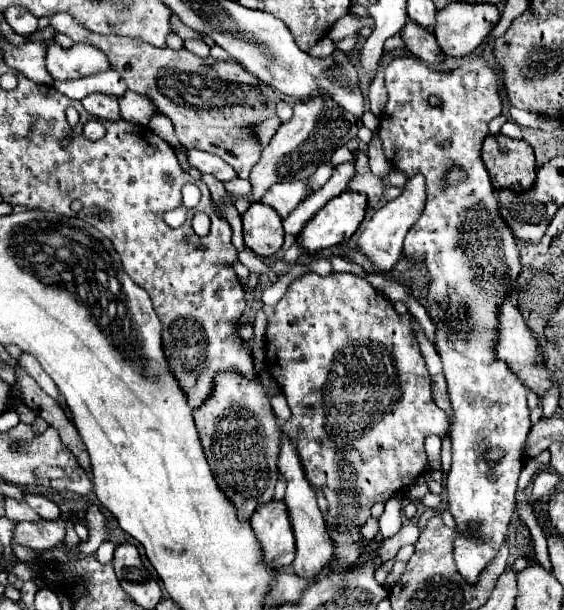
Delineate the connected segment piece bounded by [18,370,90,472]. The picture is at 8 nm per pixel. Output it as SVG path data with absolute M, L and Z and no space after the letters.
M18 372L18 384L22 390L22 402L40 418L44 418L50 426L54 426L62 438L62 442L68 446L68 450L76 456L78 464L90 472L90 458L86 452L86 446L82 444L82 438L78 436L74 424L66 418L64 410L58 406L56 400L52 400L50 396L46 396L46 392L42 388L38 388L38 384L26 374L26 372Z

